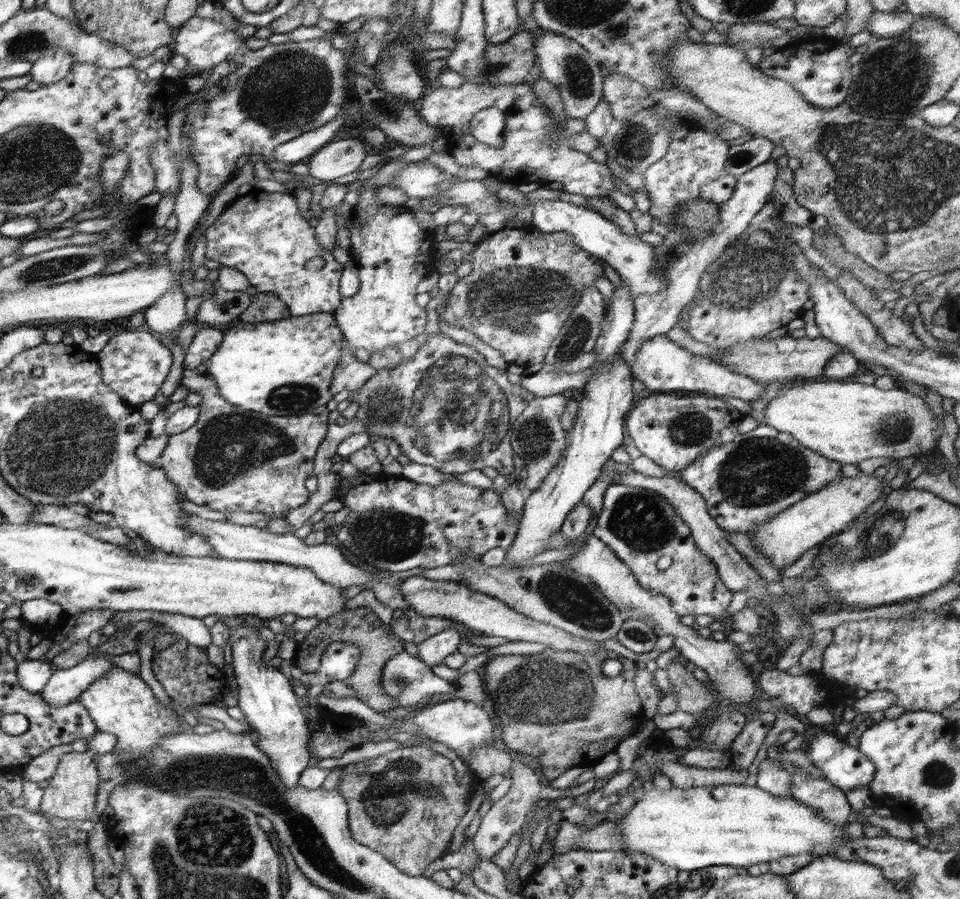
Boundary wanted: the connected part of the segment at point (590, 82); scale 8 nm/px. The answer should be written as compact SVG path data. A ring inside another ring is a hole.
M546 29L536 34L536 41L533 42L536 66L540 67L543 78L558 88L566 118L586 120L603 97L602 66L583 46L567 36Z

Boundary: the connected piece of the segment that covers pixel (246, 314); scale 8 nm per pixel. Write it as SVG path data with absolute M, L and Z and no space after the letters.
M258 293L252 296L250 306L239 314L237 321L262 323L284 320L290 317L289 308L274 293Z

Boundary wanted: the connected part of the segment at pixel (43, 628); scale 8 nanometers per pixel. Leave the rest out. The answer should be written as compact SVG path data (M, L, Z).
M30 600L20 604L22 608L21 620L32 625L34 633L54 636L66 621L67 614L57 603L43 600Z

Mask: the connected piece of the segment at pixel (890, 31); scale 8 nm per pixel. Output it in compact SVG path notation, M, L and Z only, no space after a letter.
M876 11L867 20L868 31L874 38L886 38L902 34L911 27L916 16L911 12Z

